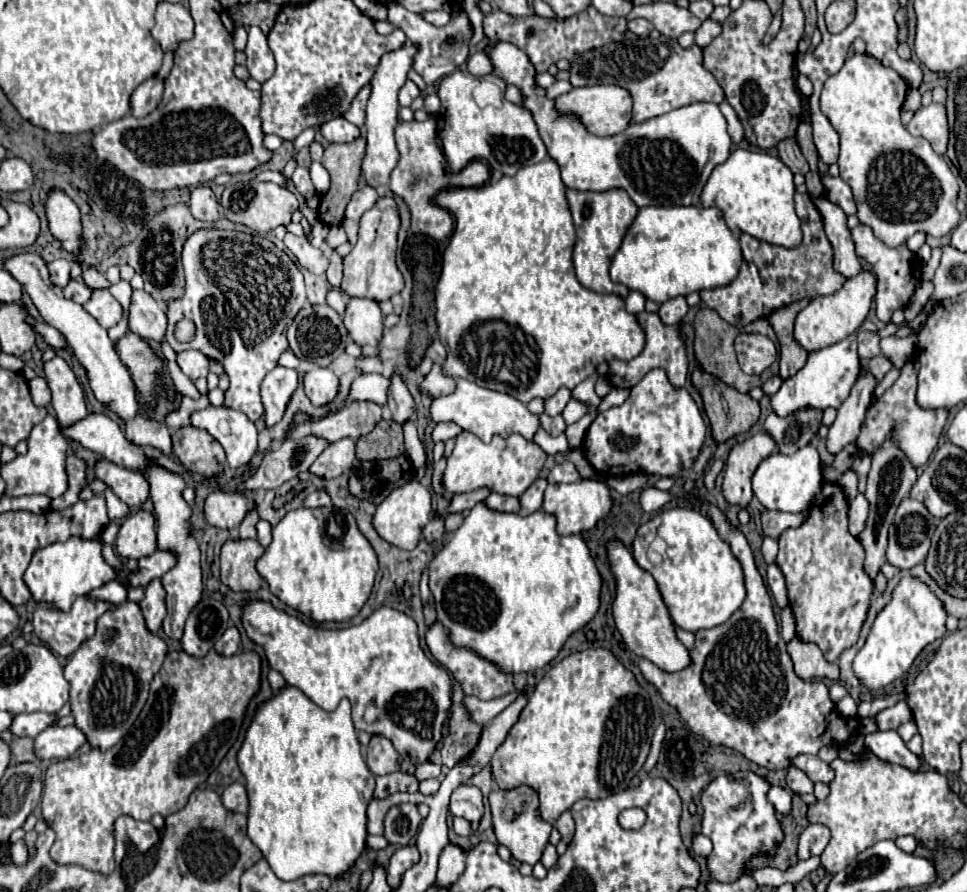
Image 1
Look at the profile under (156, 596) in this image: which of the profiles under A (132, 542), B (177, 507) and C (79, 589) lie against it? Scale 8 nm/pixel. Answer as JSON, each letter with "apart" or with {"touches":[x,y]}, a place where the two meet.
{"A":"apart","B":{"touches":[165,600]},"C":"apart"}

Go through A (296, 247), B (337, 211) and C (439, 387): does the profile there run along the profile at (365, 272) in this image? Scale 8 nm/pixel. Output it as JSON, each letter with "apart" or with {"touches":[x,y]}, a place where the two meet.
{"A":"apart","B":"apart","C":"apart"}

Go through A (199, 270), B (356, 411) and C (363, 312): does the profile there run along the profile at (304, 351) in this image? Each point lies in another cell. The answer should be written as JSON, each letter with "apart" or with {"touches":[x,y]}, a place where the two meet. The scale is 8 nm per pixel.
{"A":{"touches":[290,324]},"B":"apart","C":{"touches":[345,327]}}

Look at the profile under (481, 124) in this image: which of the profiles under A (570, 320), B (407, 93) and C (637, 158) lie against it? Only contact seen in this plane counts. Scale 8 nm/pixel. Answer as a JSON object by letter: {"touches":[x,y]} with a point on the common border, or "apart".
{"A":{"touches":[525,166]},"B":"apart","C":{"touches":[537,128]}}

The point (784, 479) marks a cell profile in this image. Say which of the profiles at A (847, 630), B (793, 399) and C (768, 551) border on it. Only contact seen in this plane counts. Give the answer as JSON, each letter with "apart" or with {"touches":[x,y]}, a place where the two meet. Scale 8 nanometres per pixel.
{"A":{"touches":[815,497]},"B":"apart","C":"apart"}

